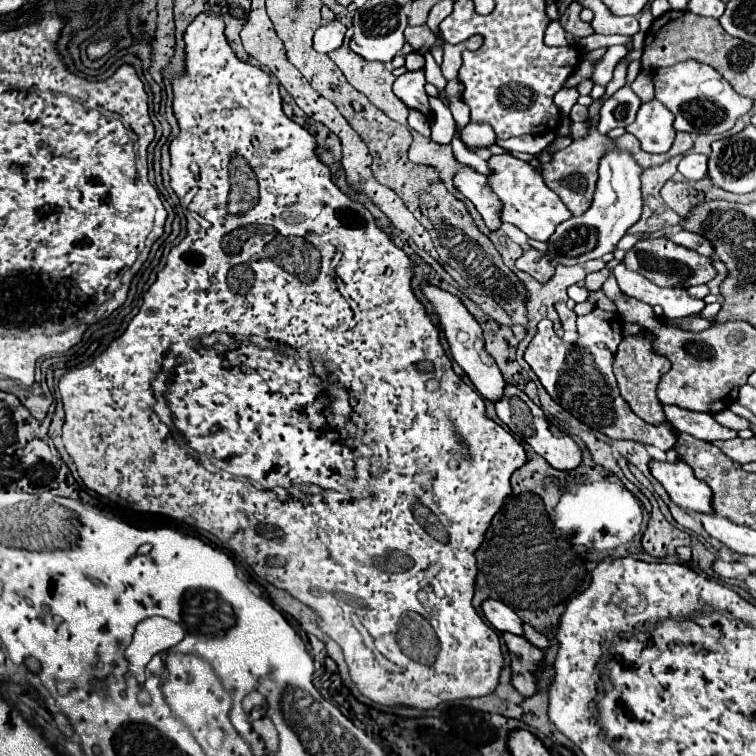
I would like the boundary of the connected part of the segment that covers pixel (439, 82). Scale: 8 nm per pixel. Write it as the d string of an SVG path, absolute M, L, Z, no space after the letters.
M430 49L424 53L425 59L425 78L428 83L433 84L437 87L440 93L440 100L446 105L449 106L449 102L444 95L445 86L447 84L447 80L444 78L440 66L436 64L434 58L432 57L432 53L430 53Z

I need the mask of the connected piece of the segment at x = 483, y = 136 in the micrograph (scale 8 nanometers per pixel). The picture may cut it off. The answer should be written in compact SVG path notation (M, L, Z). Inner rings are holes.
M468 123L462 131L462 143L468 149L486 149L496 143L496 133L488 123L482 123L482 125Z

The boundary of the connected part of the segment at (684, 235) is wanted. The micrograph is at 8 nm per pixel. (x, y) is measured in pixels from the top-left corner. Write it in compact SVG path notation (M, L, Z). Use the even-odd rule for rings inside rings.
M680 231L676 235L668 235L672 241L676 241L678 245L684 245L688 249L694 249L702 255L712 255L714 249L712 249L712 243L708 243L706 237L702 235L696 235L696 233L690 233L690 231Z

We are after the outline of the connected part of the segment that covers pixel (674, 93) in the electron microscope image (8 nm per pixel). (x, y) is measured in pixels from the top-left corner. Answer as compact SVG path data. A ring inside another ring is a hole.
M680 61L670 67L660 67L652 75L654 89L656 89L656 99L664 103L672 113L674 113L674 129L676 131L686 131L686 133L726 133L728 129L734 127L734 123L746 115L752 109L752 99L738 95L728 81L722 79L722 75L712 69L710 65L704 65L700 61Z

